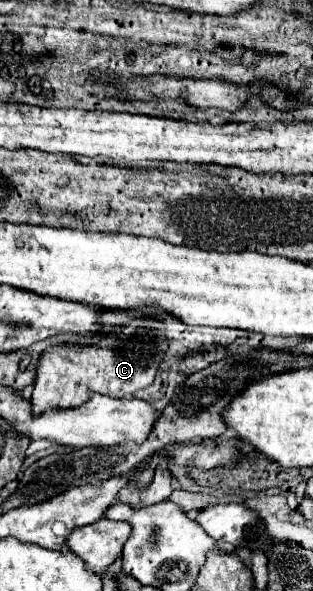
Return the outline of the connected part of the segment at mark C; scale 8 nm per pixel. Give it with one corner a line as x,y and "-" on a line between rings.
135,318
131,320
129,326
117,328
113,334
107,334
97,346
91,348
79,348
79,346
57,346
51,352
43,354
37,366
37,376
35,376
35,388
31,396
31,410
35,416
57,408
57,410
67,410
67,408
79,408
91,394
105,394
111,398
129,398
133,392
147,388
153,384
153,378
157,374
157,364
163,360
167,350
167,338
165,338
165,326
161,320
155,318

